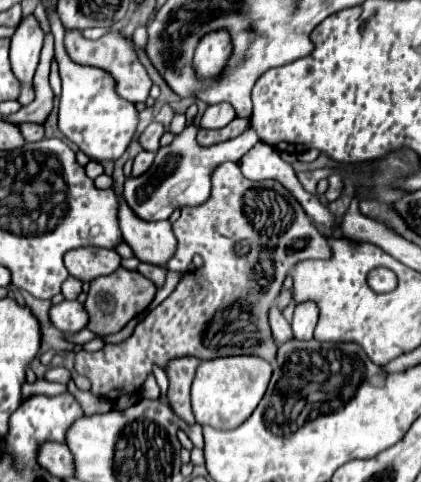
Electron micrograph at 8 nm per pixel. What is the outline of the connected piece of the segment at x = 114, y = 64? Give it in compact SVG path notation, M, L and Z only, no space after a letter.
M74 29L74 31L66 31L64 35L64 47L66 53L72 61L82 63L82 65L92 65L92 67L100 67L106 69L108 73L112 73L116 77L116 87L118 93L128 99L130 103L142 103L148 99L150 95L150 87L152 87L152 79L148 77L148 71L144 69L144 65L138 59L138 53L134 49L134 41L132 37L120 33L120 31L110 31L108 35L100 37L98 41L90 41L82 35L82 31Z

